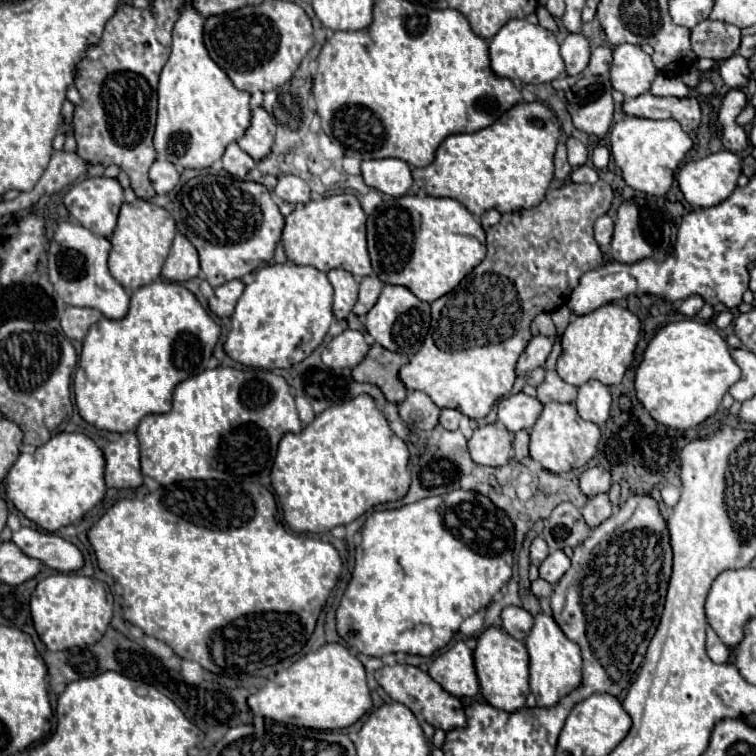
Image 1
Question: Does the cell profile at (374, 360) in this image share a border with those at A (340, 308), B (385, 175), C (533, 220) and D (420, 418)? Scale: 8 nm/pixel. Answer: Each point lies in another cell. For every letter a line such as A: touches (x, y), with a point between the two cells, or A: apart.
A: apart
B: apart
C: touches (400, 377)
D: touches (404, 397)

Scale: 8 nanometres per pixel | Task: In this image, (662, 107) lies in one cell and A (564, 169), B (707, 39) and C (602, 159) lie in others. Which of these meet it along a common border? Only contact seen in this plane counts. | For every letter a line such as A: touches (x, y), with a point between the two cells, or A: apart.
A: apart
B: apart
C: apart

